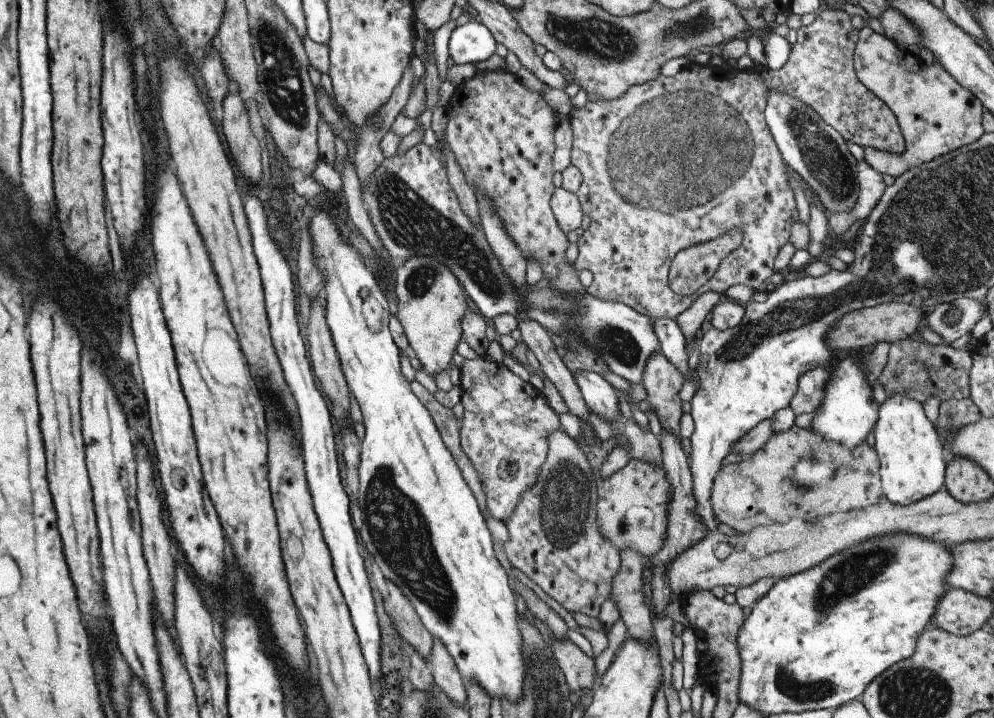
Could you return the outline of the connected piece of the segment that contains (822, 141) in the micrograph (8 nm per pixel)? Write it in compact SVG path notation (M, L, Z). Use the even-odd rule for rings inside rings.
M778 89L767 92L764 117L785 164L813 188L827 211L832 210L832 214L851 211L859 196L857 161L849 152L842 136L826 124L808 104Z

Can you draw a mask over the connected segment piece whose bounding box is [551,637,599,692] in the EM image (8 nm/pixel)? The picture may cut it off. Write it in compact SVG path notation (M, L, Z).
M553 639L553 652L558 666L564 674L567 686L571 692L581 689L593 690L598 684L599 677L596 675L594 658L589 658L569 639L558 641Z

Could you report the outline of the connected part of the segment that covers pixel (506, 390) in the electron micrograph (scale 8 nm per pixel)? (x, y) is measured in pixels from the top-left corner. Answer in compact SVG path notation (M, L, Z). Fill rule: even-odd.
M488 356L474 360L461 360L461 402L464 416L460 422L459 434L463 452L468 456L480 478L487 497L487 510L495 519L506 524L513 516L521 497L536 484L541 467L549 452L549 437L562 428L559 416L547 403L543 394L534 389L528 381L515 376L503 364L496 364Z

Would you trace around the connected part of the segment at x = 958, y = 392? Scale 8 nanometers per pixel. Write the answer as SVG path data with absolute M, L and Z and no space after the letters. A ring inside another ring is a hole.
M912 338L896 341L891 344L889 356L879 377L879 382L886 389L886 395L907 397L922 405L931 396L943 400L961 400L971 397L969 375L972 367L971 351L955 350L944 343L933 346L924 342L916 342Z

